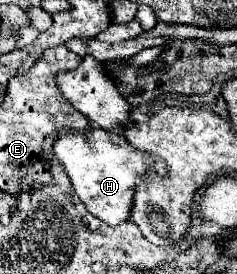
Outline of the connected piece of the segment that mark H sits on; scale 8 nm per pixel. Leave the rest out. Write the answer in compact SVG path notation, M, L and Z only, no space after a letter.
M90 128L86 134L64 134L54 142L54 154L64 164L76 194L80 196L86 210L106 222L108 226L120 224L130 218L134 188L146 170L154 168L156 174L166 174L166 162L148 152L136 150L128 144L122 132L106 132L102 128Z

